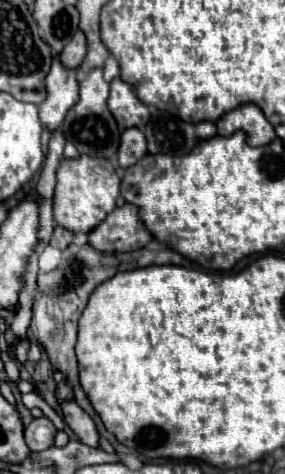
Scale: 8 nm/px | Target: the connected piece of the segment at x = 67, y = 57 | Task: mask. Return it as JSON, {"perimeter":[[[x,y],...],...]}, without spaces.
{"perimeter":[[[77,32],[73,36],[73,40],[63,48],[63,52],[59,54],[59,60],[65,68],[79,68],[83,58],[87,54],[87,42],[85,42],[85,36],[81,32]]]}

